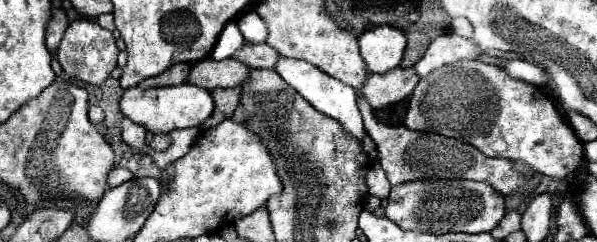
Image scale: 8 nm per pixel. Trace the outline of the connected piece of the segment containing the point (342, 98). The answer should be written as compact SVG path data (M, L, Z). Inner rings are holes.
M285 57L279 59L275 71L281 75L281 79L287 81L287 85L291 85L301 97L305 97L317 111L321 111L321 113L325 113L325 115L329 115L329 117L333 117L333 119L337 119L337 121L341 121L343 129L349 131L353 137L357 137L357 139L361 141L365 153L367 153L371 159L375 159L375 155L377 155L375 143L371 141L371 137L369 137L369 135L365 133L365 129L363 129L361 113L359 113L359 109L357 109L357 105L355 105L357 93L355 93L349 85L345 85L345 83L333 79L331 75L323 73L321 69L317 69L315 65L311 65L311 63L307 63L307 61L297 61L297 59L285 59Z

